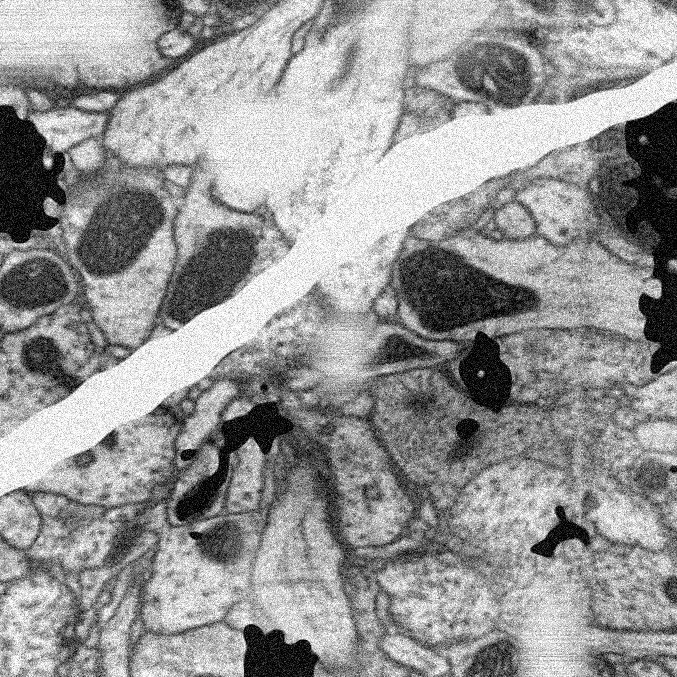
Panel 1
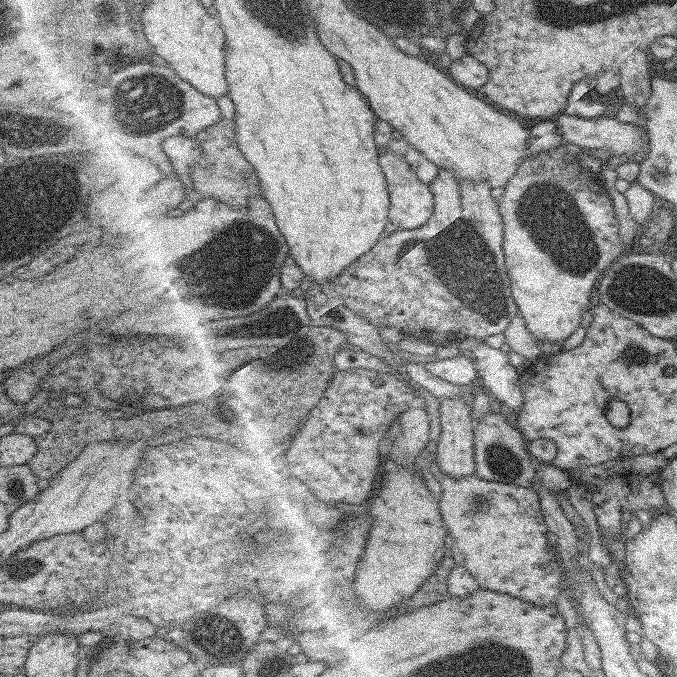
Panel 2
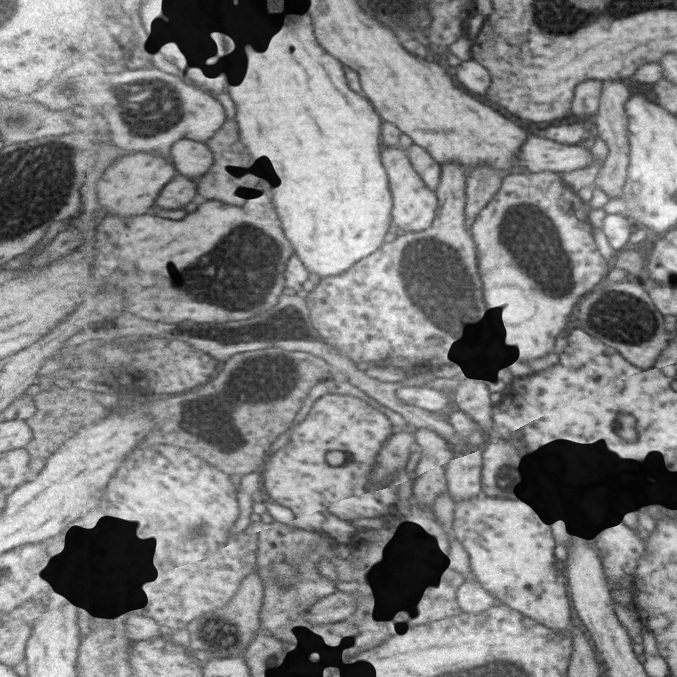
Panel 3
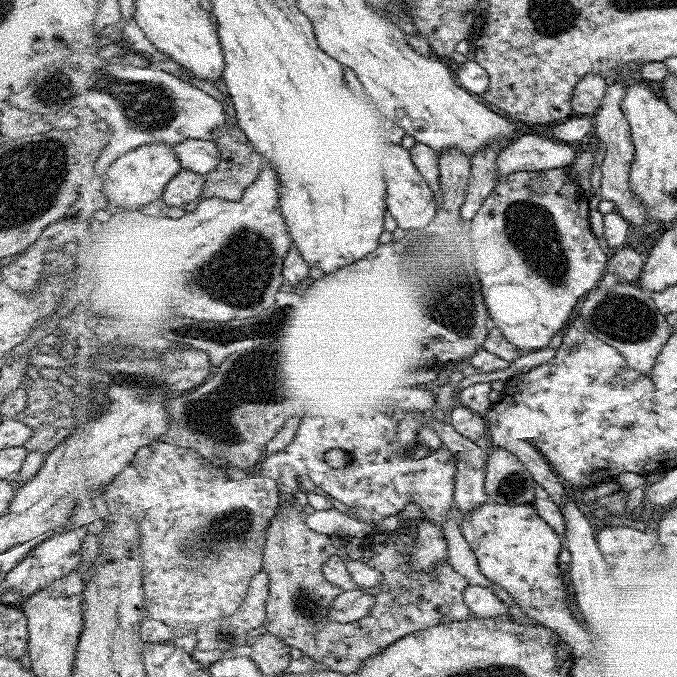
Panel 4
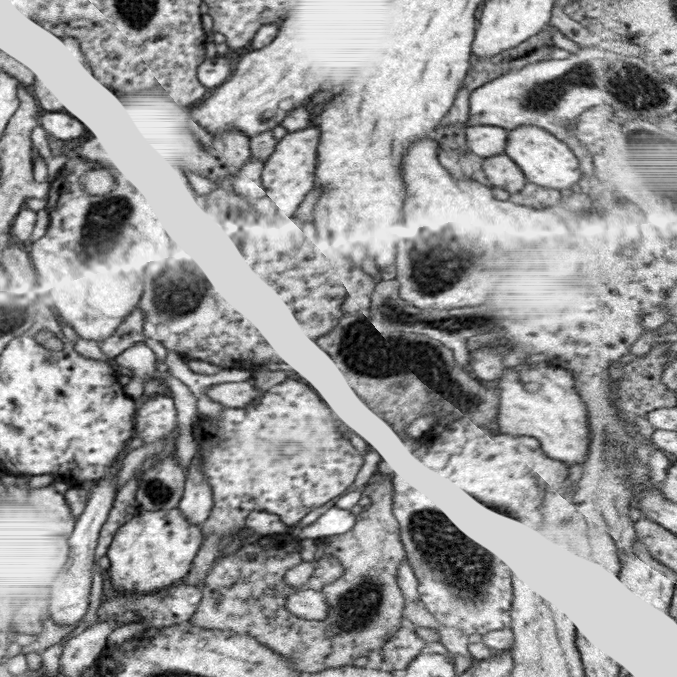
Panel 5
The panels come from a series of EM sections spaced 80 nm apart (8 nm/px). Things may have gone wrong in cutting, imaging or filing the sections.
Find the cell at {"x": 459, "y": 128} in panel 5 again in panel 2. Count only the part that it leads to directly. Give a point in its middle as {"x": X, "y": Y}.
{"x": 224, "y": 174}

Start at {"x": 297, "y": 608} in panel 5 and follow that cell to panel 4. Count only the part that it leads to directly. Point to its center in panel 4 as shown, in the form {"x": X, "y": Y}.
{"x": 352, "y": 606}

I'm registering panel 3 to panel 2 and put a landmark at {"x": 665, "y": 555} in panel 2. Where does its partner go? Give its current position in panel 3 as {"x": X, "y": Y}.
{"x": 671, "y": 569}

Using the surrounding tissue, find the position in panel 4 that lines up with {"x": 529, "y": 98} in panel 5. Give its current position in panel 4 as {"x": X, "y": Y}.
{"x": 161, "y": 107}

